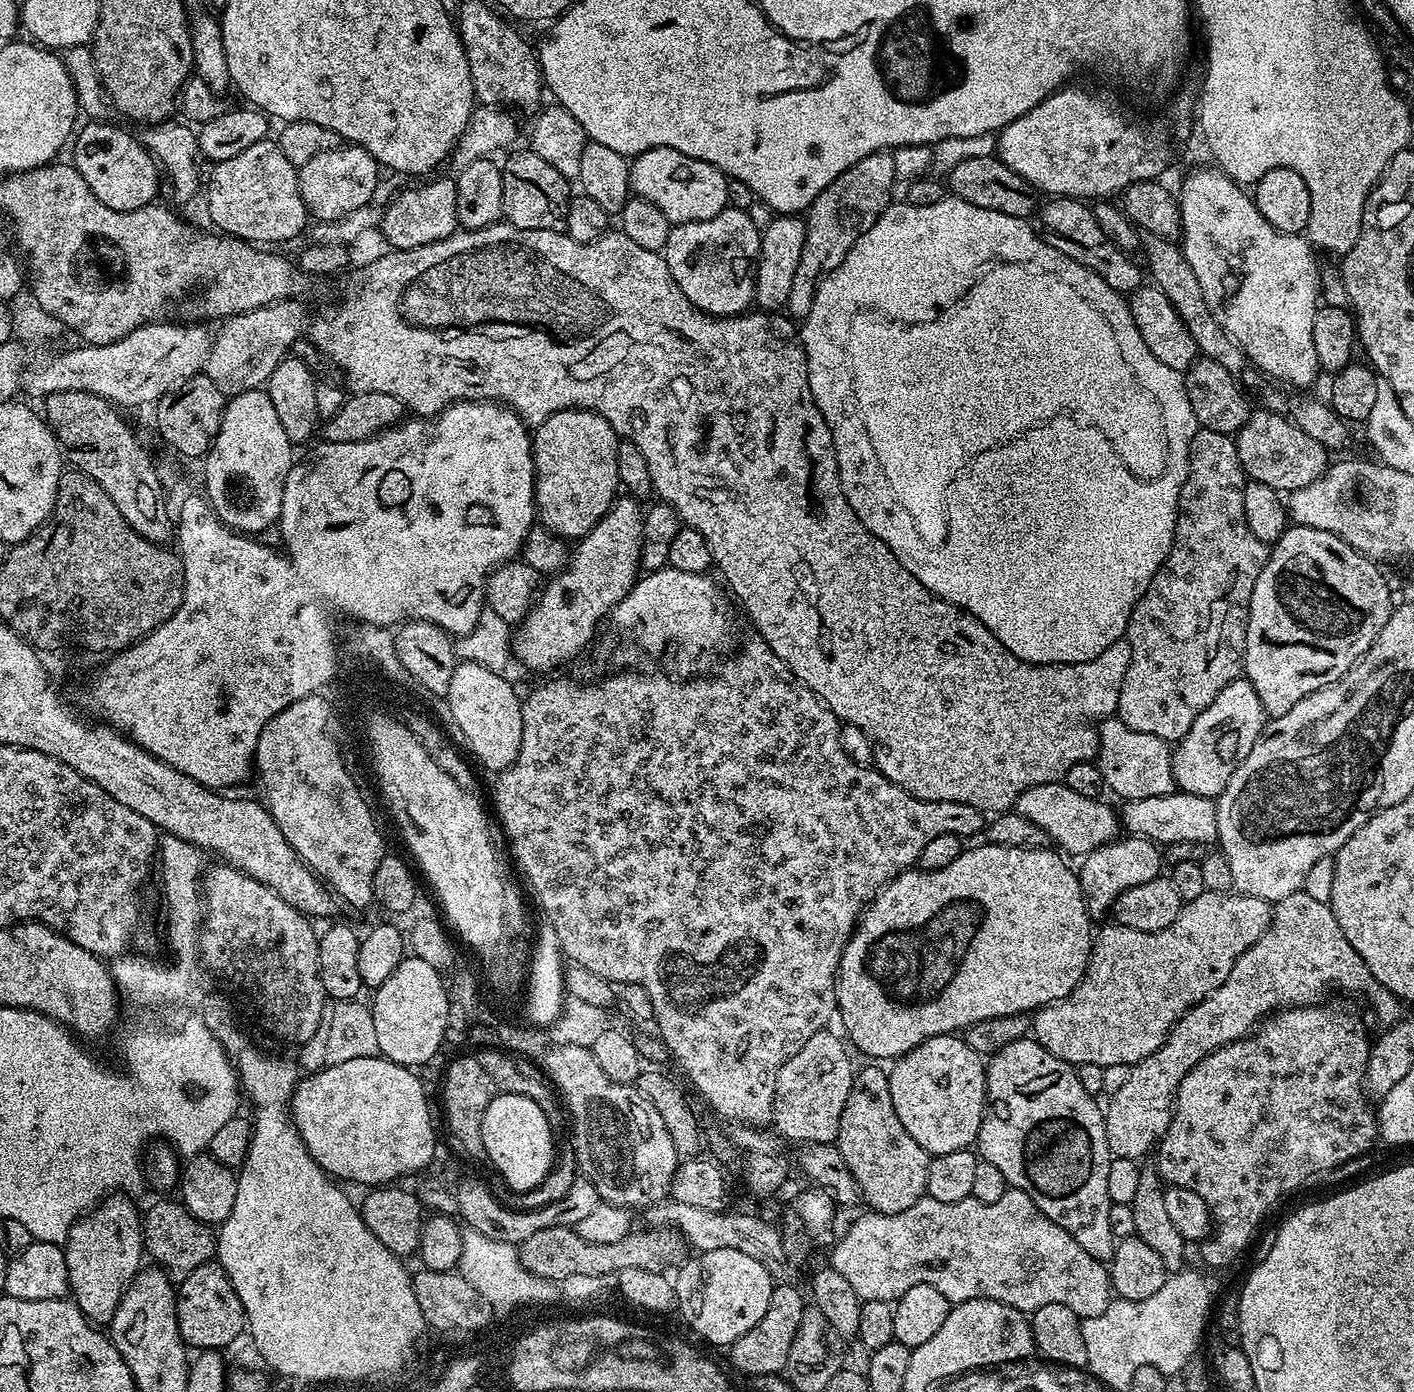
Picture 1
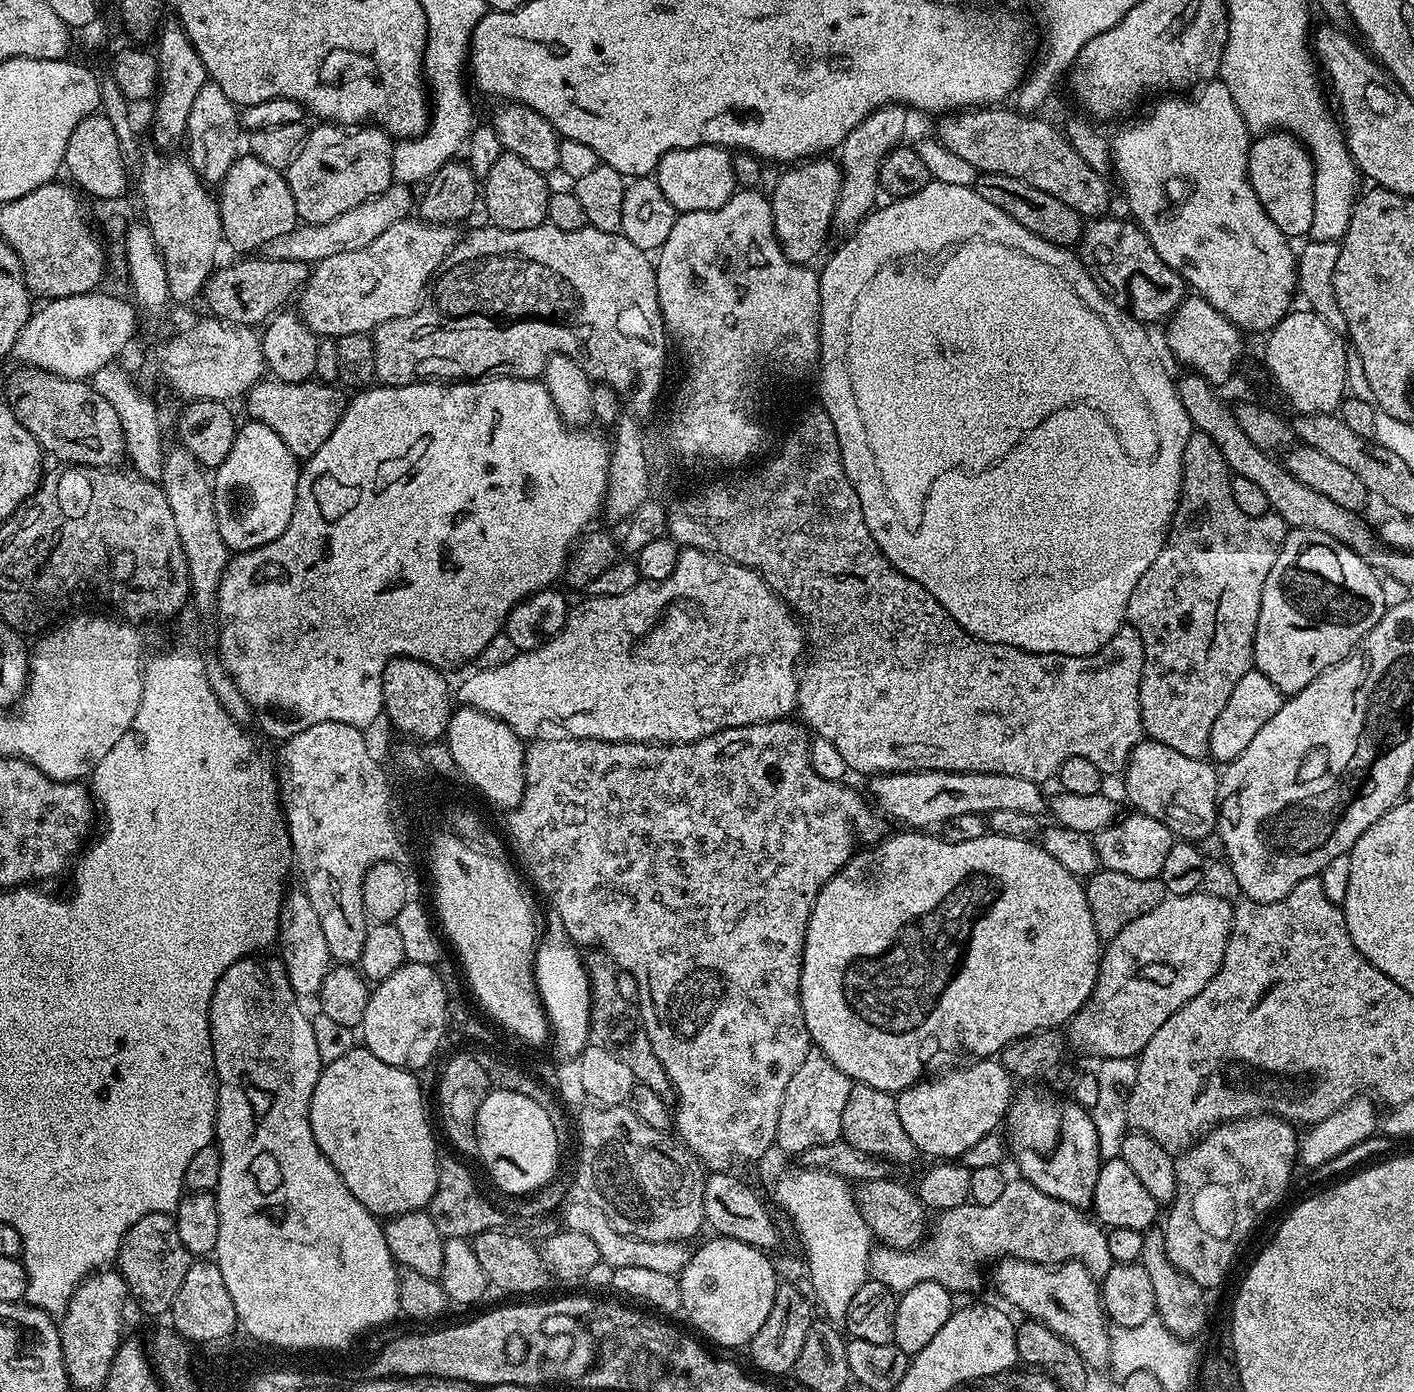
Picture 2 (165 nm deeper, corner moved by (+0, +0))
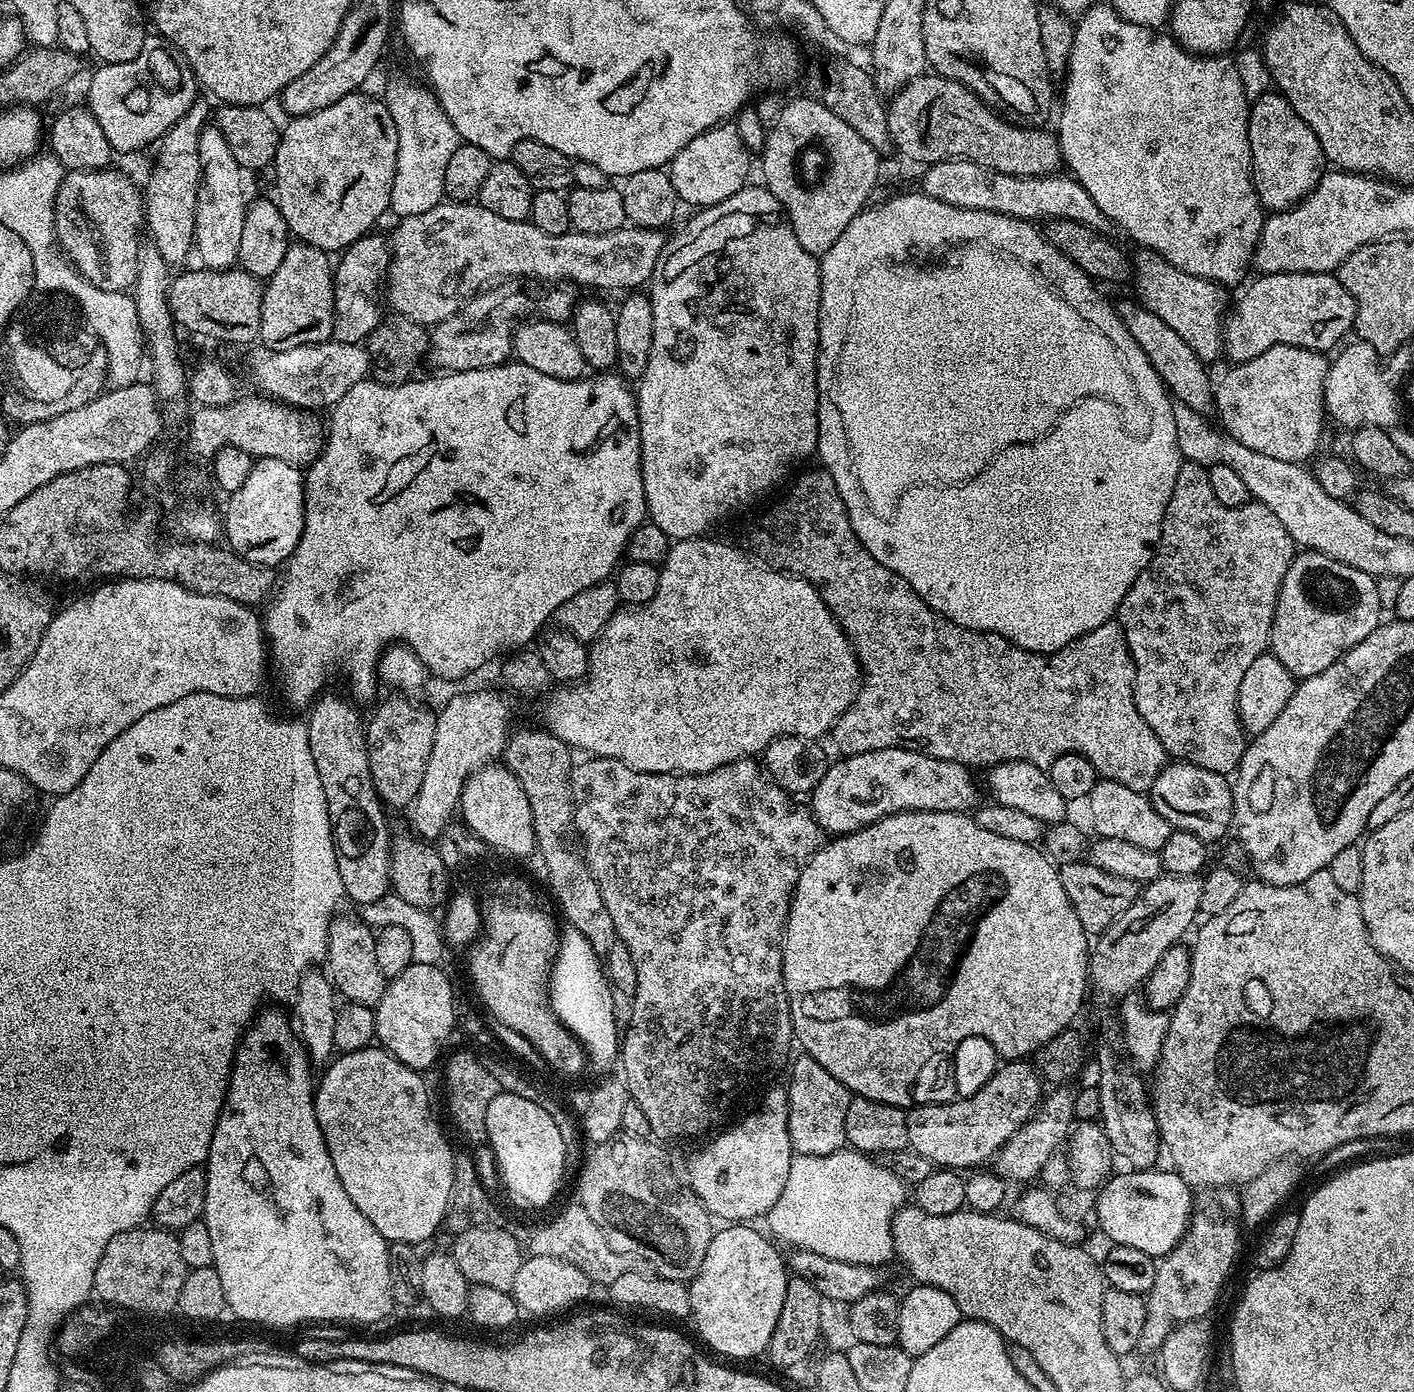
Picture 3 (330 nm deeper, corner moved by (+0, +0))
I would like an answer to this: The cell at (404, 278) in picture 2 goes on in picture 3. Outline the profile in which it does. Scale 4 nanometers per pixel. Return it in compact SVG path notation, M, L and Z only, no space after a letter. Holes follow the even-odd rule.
M441 202L434 206L434 210L426 210L426 214L414 214L413 216L403 217L400 224L390 235L390 247L392 250L392 263L388 266L388 275L386 277L386 304L388 304L393 313L398 316L409 316L414 322L425 326L435 326L452 316L457 315L460 309L481 291L489 282L496 282L499 276L525 276L528 280L552 280L548 282L568 282L564 280L573 280L576 284L585 284L588 288L624 288L623 290L636 290L641 286L647 285L654 274L654 266L662 254L666 243L666 236L658 228L638 228L635 226L625 226L618 230L610 230L606 234L586 234L570 230L566 234L545 234L543 230L538 230L528 220L511 220L502 218L499 214L493 214L486 210L479 202Z

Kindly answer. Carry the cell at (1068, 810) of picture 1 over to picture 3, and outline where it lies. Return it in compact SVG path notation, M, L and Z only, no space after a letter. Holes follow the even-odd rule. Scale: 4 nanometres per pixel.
M905 748L870 750L866 754L844 756L840 761L829 763L828 769L810 793L810 811L821 830L836 836L857 832L875 820L893 816L899 812L962 812L971 813L981 803L982 788L976 785L973 769L966 764L939 760L924 752Z

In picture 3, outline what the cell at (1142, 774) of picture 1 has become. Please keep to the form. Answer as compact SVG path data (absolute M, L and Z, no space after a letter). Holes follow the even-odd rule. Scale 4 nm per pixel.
M1183 762L1165 763L1164 769L1154 778L1150 789L1154 810L1170 822L1173 829L1189 832L1205 842L1223 841L1232 828L1232 785L1222 772L1202 770L1202 766Z

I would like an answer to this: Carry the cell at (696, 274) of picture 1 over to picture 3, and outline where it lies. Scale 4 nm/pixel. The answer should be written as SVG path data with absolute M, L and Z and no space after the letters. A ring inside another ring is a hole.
M746 186L742 190L738 190L738 194L734 194L730 198L726 198L709 208L699 209L695 214L692 214L696 216L689 218L688 225L673 240L671 237L665 243L662 254L654 266L654 274L650 281L650 295L652 297L652 309L654 310L654 346L650 346L650 362L646 362L646 370L642 373L638 383L635 385L634 395L636 398L638 426L640 427L642 486L644 487L646 506L648 507L646 516L650 523L658 526L658 530L662 530L662 534L666 534L669 541L672 542L692 542L697 538L703 537L700 536L703 532L710 531L715 524L722 523L727 516L734 515L739 508L744 508L747 504L754 503L759 496L766 495L775 484L782 483L784 479L787 481L801 467L799 464L808 455L811 457L815 453L816 443L818 442L818 414L816 411L818 410L819 398L818 386L816 385L816 351L818 350L818 310L820 309L820 261L806 250L802 250L802 246L798 243L798 238L794 238L794 230L788 225L778 198L774 198L774 194L763 186L757 186L757 188L752 187Z

